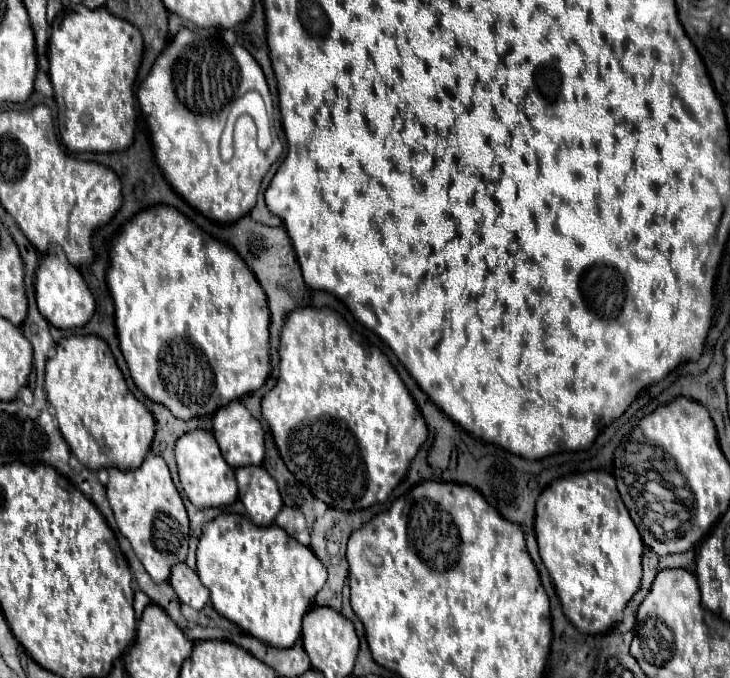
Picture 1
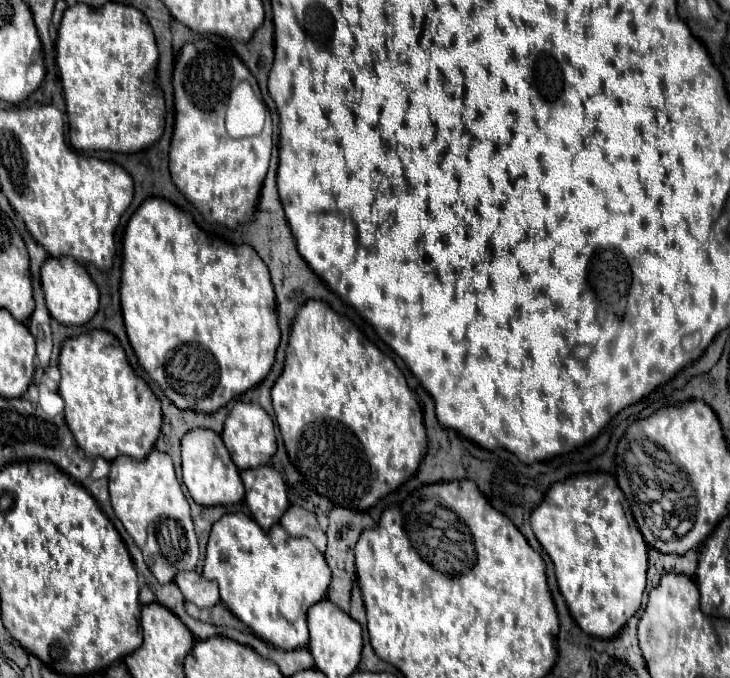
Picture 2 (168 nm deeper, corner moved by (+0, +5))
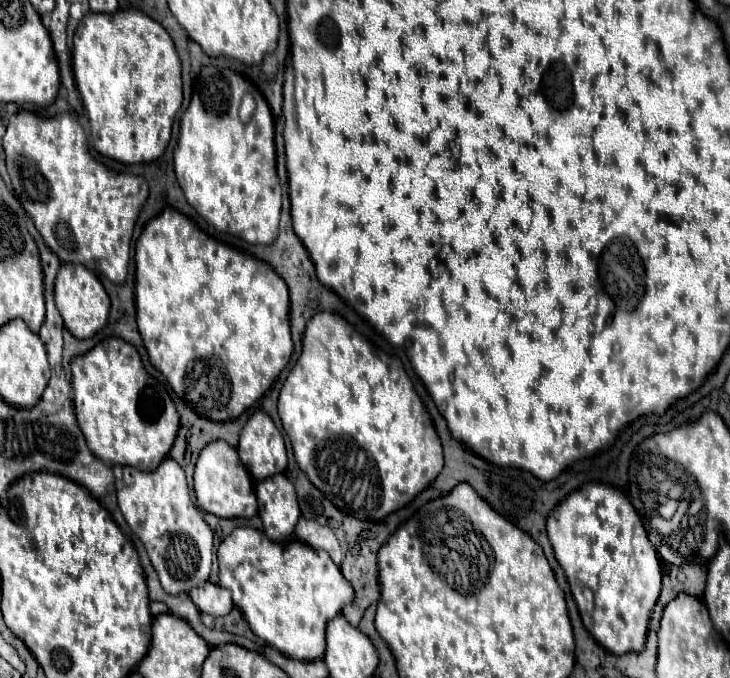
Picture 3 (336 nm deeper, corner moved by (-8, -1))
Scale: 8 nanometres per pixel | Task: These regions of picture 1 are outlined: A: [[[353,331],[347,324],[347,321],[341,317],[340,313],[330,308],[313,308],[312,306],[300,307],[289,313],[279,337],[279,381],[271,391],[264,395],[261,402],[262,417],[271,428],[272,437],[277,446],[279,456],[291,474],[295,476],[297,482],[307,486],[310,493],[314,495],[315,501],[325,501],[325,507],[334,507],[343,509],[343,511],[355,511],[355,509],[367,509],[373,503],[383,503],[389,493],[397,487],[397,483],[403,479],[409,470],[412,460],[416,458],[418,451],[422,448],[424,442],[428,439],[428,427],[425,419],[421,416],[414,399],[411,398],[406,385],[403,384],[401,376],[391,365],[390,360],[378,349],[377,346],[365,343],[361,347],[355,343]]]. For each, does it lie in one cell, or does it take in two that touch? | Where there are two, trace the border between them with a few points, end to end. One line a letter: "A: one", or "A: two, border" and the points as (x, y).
A: one

